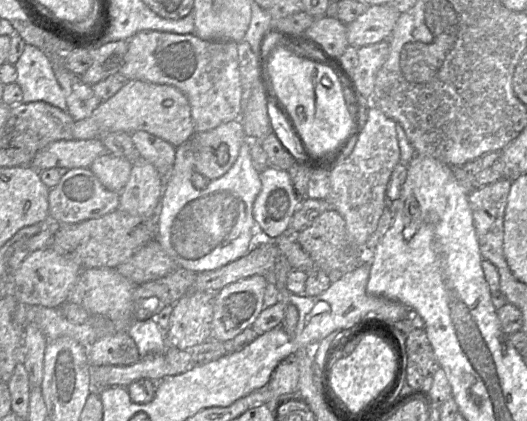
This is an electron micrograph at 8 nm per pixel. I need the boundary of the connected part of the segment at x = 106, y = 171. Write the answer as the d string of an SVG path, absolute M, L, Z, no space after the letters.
M106 153L96 158L90 165L91 171L108 189L120 192L130 177L132 163L125 158Z

